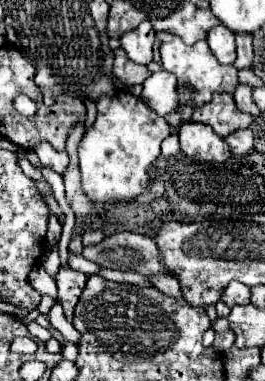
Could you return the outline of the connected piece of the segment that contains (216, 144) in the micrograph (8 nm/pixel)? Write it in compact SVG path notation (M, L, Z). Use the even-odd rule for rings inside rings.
M180 122L178 128L182 152L198 162L224 162L230 158L230 148L224 138L218 138L210 126L198 122Z

